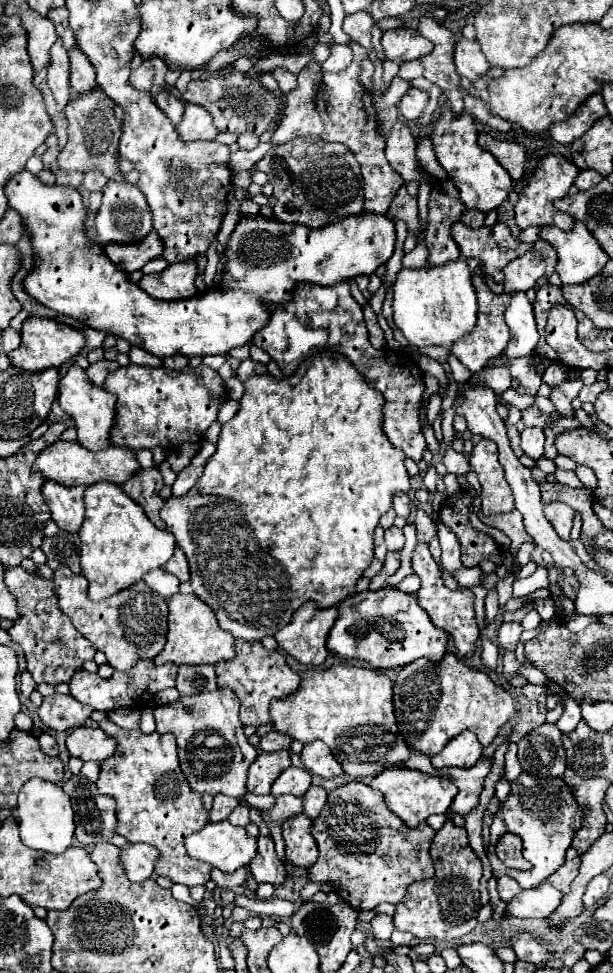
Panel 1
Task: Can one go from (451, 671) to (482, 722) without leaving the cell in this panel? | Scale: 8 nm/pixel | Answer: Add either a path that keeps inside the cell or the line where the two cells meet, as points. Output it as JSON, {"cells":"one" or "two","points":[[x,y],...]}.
{"cells":"one","points":[[461,696],[466,720]]}

